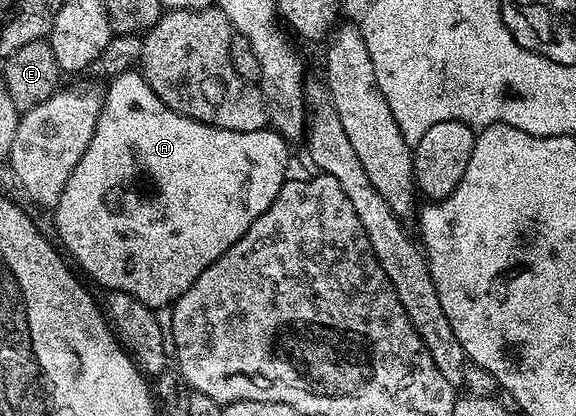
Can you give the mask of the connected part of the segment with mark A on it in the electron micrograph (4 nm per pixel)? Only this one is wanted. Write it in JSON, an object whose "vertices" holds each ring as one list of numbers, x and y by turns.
{"vertices":[[139,70,124,71,121,75,111,76,108,92,105,90,100,105,100,116,96,121,96,128,90,137,90,143,82,153,80,160,70,173,64,188,57,200,54,214,56,214,56,231,64,242,63,250,76,258,76,263,96,283,108,287,109,292,121,291,132,295,153,309,167,308,176,302,183,291,220,255,229,247,245,229,264,212,278,189,286,181,284,162,288,159,288,151,284,136,277,135,271,129,249,131,247,129,233,129,231,127,211,127,209,123,200,123,196,119,187,119,179,115,174,109,167,107,150,89,150,85,140,74]]}

